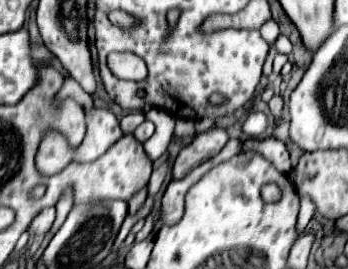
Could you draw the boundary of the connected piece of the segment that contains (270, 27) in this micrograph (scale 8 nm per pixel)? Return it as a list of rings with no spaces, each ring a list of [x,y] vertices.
[[[271,18],[271,20],[267,20],[261,28],[259,28],[259,32],[261,32],[261,36],[267,40],[267,42],[275,42],[277,40],[277,36],[279,36],[279,24]]]

